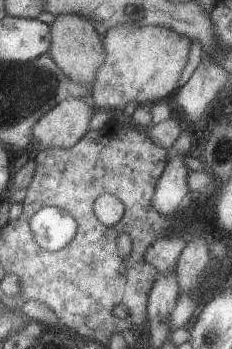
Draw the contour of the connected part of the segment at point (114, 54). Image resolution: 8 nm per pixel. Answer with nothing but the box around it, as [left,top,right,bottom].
[91,24,189,112]

